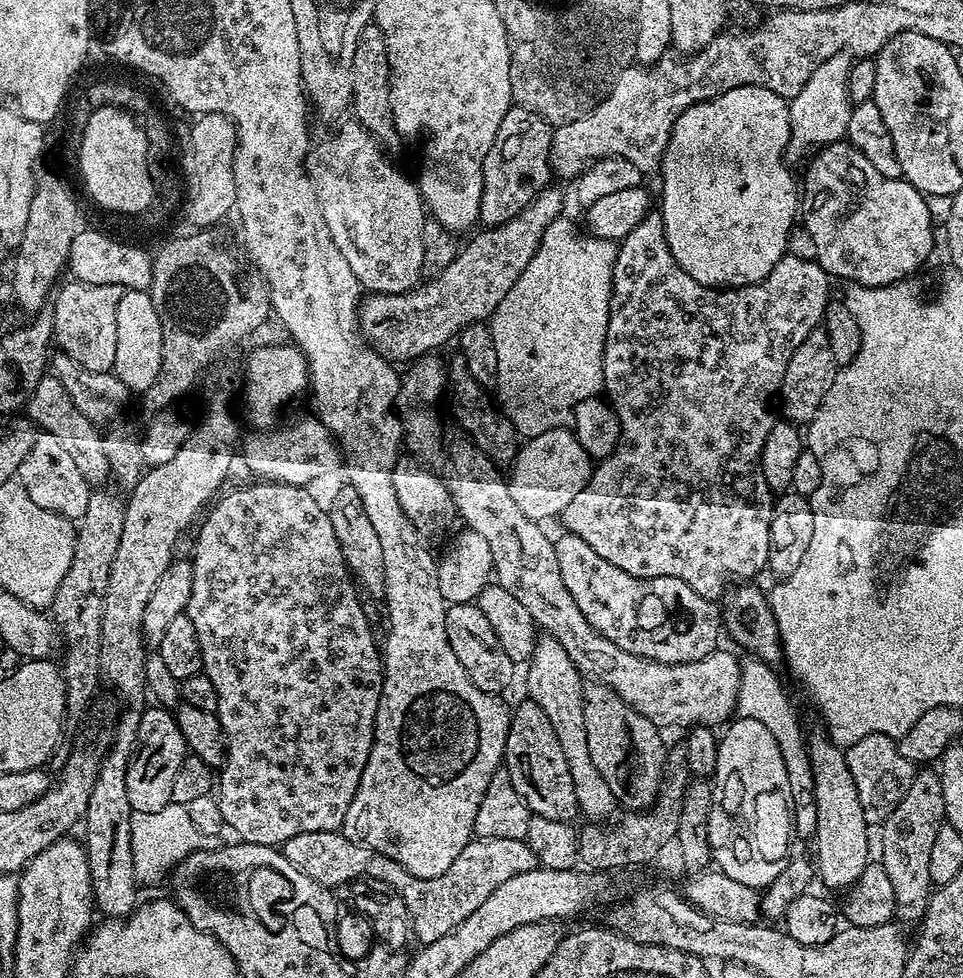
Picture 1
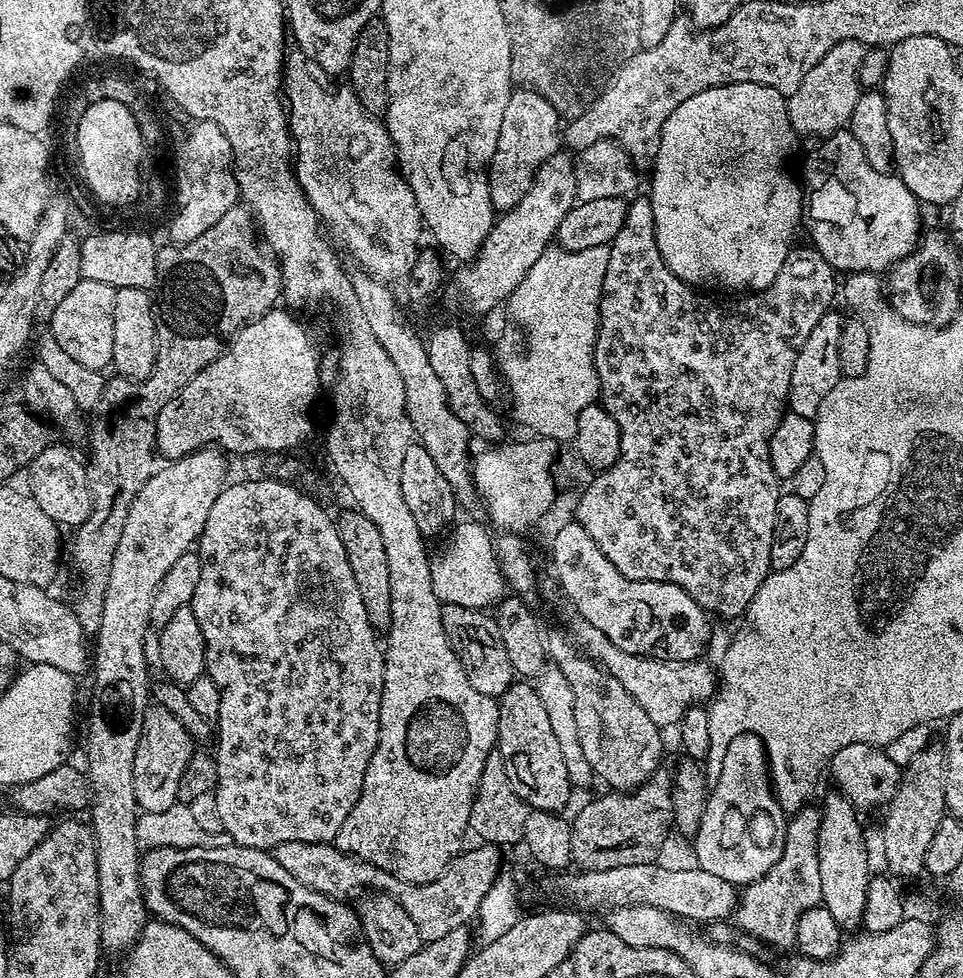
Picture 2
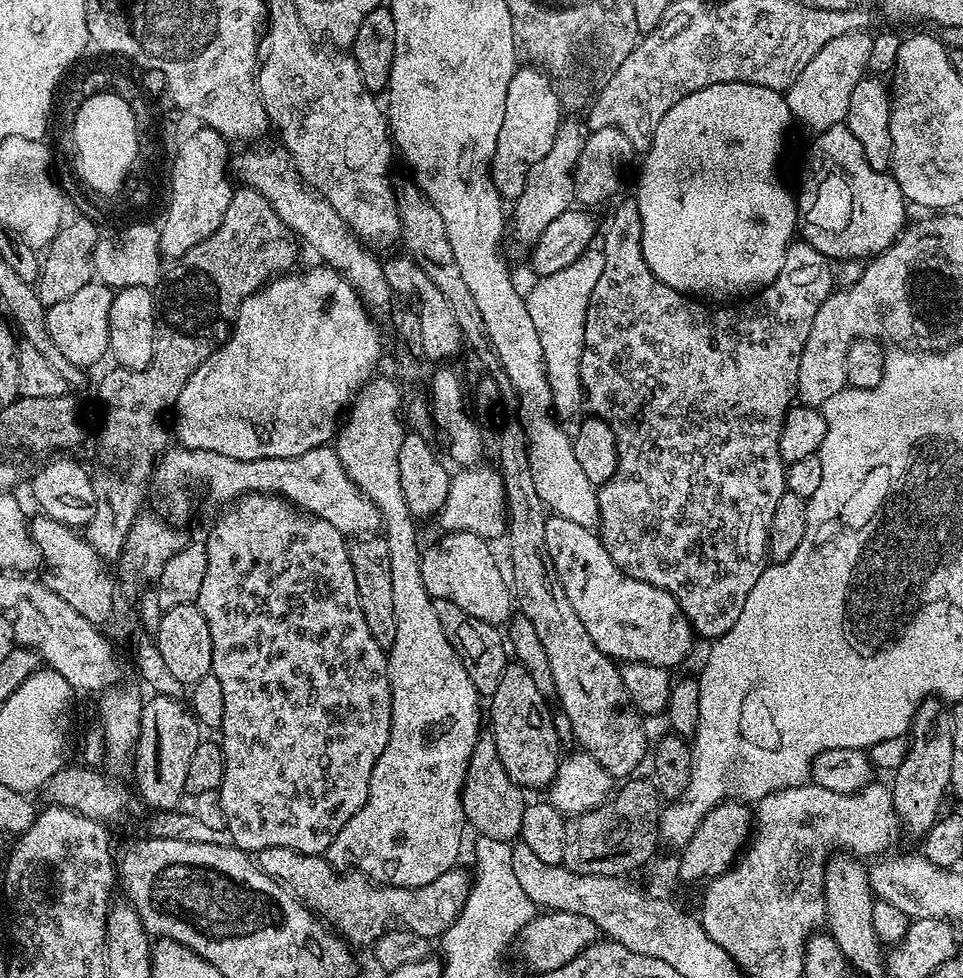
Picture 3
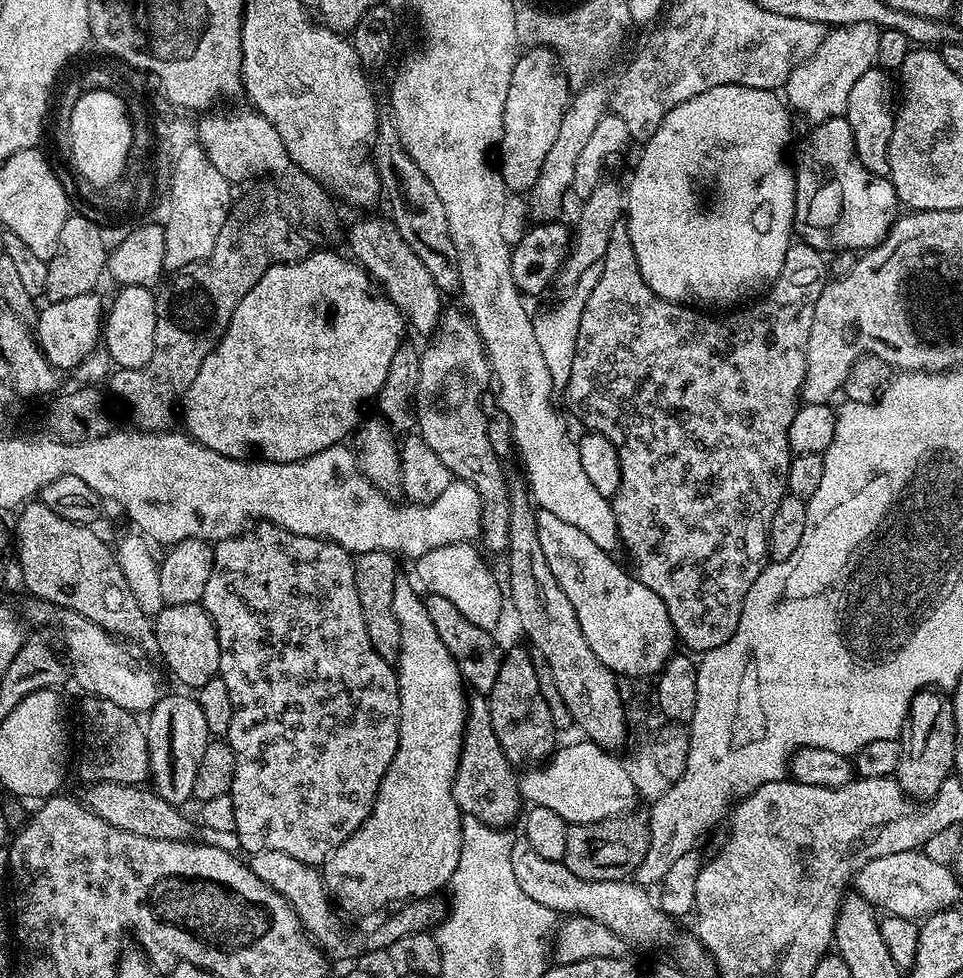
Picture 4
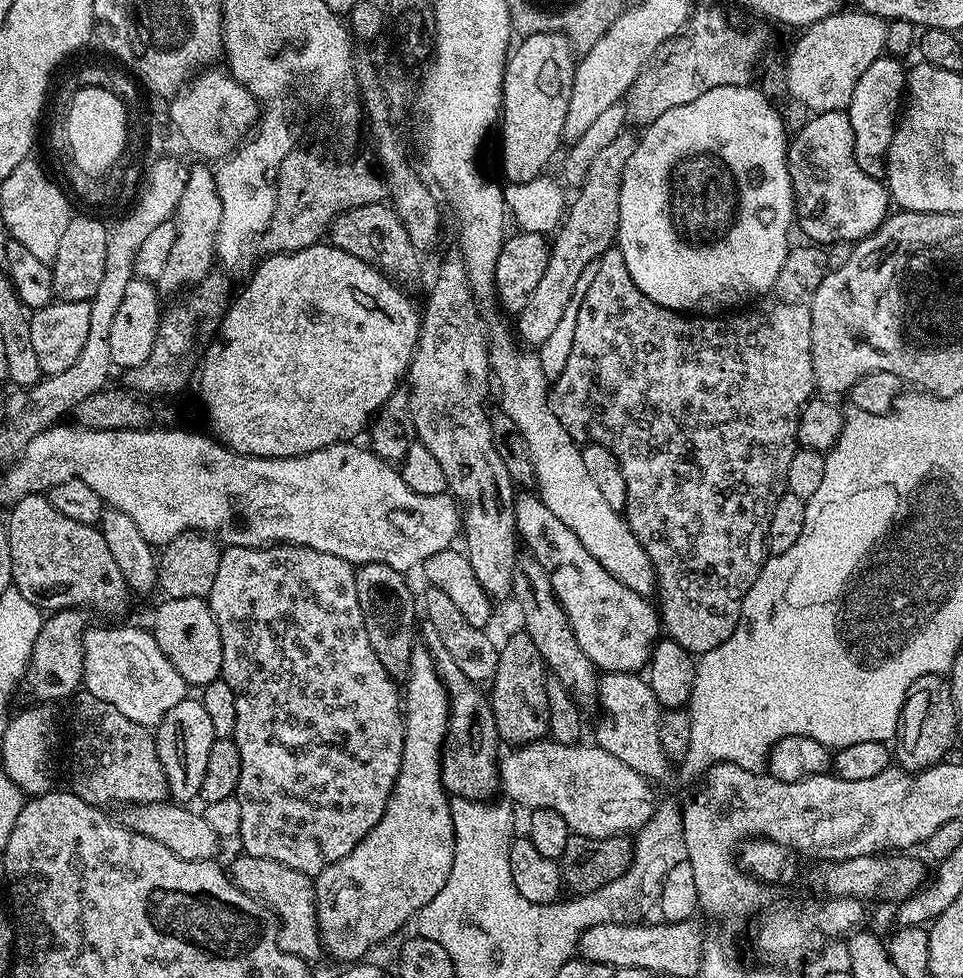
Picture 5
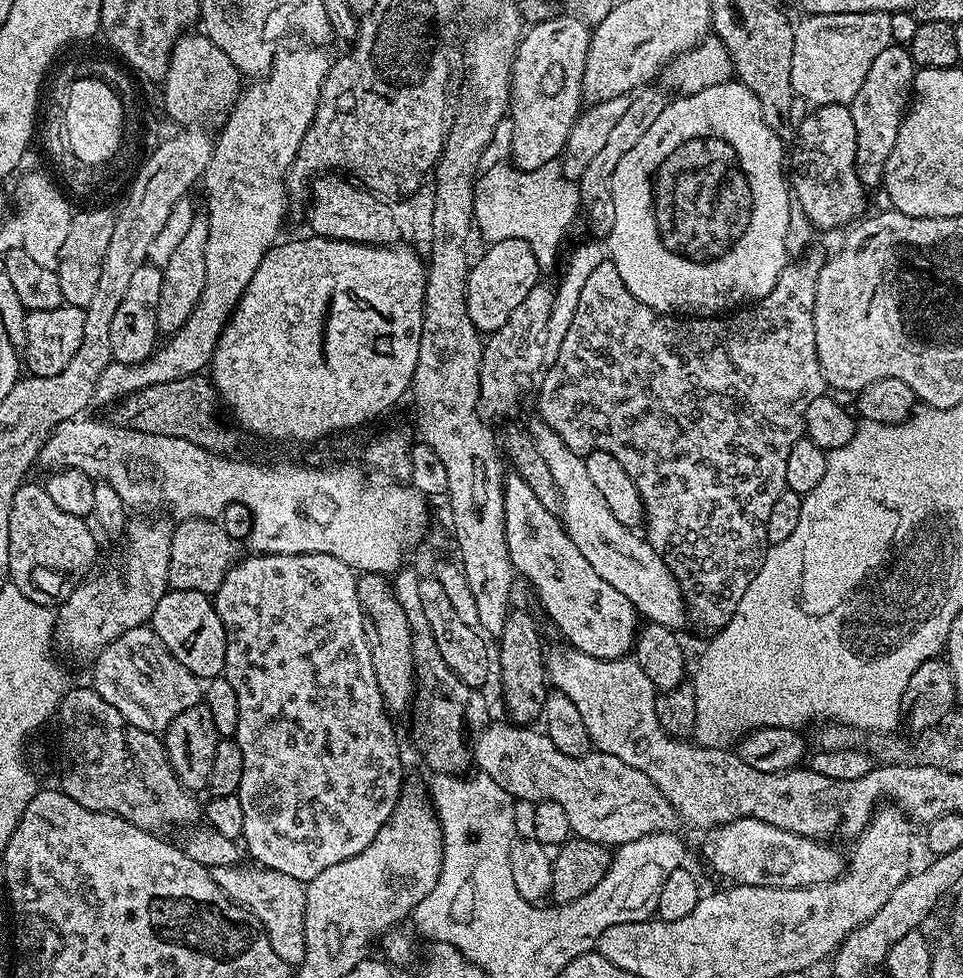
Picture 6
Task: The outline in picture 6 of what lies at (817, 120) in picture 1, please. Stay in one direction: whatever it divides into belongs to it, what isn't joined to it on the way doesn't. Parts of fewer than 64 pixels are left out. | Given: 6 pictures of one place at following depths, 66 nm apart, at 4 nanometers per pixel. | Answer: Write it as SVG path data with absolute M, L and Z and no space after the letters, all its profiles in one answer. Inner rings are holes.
M889 13L818 14L805 15L803 19L795 25L794 54L791 55L790 79L795 95L801 101L809 100L812 106L851 105L874 58L894 43Z

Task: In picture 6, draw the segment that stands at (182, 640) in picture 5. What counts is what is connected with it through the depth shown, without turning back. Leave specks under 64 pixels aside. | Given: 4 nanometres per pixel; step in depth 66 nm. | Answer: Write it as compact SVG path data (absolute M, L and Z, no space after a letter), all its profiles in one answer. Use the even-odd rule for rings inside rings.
M173 588L158 602L150 621L150 627L162 638L166 650L190 670L207 682L223 673L226 662L226 630L222 618L218 618L213 597L198 590Z

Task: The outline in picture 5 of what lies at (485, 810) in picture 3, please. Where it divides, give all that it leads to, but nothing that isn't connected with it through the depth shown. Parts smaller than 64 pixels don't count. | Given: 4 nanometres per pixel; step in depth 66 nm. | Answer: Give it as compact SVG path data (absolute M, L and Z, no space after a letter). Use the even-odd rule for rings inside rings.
M432 624L423 625L422 640L428 651L432 653L436 668L444 683L444 689L448 691L448 733L444 739L444 751L440 758L440 777L444 783L444 791L462 800L491 801L495 797L492 795L500 788L498 761L502 755L502 741L498 734L498 726L494 722L492 701L486 695L485 689L484 692L480 689L483 687L477 681L466 678L466 674L462 674L462 670L458 670L454 658L450 658L450 654L446 654L446 646L442 646L442 638L438 638L438 630L434 630Z

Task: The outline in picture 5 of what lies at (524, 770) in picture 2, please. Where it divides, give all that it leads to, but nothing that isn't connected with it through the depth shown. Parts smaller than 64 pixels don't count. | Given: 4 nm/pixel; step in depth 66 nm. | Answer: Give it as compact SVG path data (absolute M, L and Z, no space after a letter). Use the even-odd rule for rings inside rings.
M517 630L505 644L499 645L498 666L490 681L492 687L490 699L501 741L519 746L533 744L536 740L543 740L548 736L550 726L550 702L546 698L548 675L543 656L526 631Z

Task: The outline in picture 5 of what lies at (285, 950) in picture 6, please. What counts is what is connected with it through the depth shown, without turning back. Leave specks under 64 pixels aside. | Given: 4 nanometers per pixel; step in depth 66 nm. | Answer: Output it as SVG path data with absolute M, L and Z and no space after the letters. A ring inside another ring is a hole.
M247 854L231 857L230 864L230 875L234 883L243 892L272 909L281 931L280 936L278 932L280 948L309 962L315 962L322 956L321 931L316 927L316 886L313 877L290 866L282 866L282 862L254 858Z

